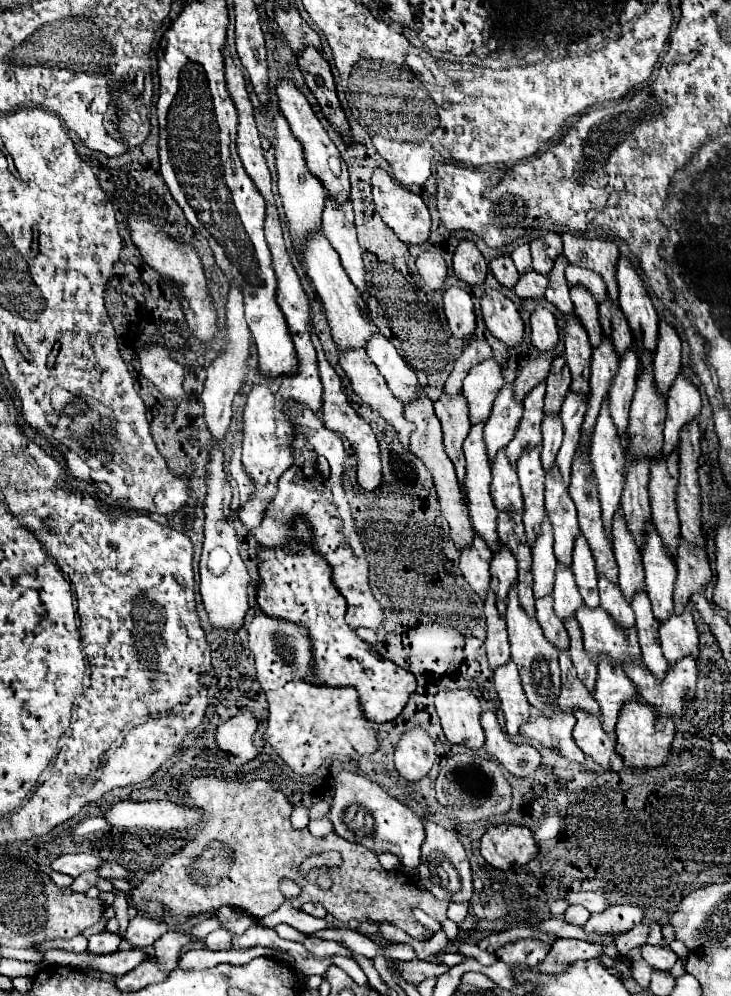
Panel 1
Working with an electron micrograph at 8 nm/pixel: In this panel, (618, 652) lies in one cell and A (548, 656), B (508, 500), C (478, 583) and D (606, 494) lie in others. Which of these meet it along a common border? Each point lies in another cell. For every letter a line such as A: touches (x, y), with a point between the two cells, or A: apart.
A: apart
B: apart
C: apart
D: apart

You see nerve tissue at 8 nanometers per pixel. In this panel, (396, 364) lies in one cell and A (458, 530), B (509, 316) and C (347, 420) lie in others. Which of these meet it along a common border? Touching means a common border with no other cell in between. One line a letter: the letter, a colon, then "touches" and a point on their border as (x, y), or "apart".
A: touches (413, 399)
B: apart
C: apart

